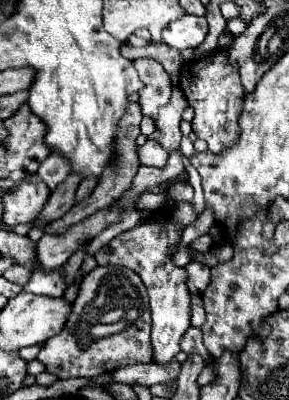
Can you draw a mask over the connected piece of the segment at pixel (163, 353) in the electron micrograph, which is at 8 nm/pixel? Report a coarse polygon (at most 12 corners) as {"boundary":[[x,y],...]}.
{"boundary":[[169,211],[109,241],[95,259],[145,283],[153,361],[167,365],[191,325],[181,241]]}

